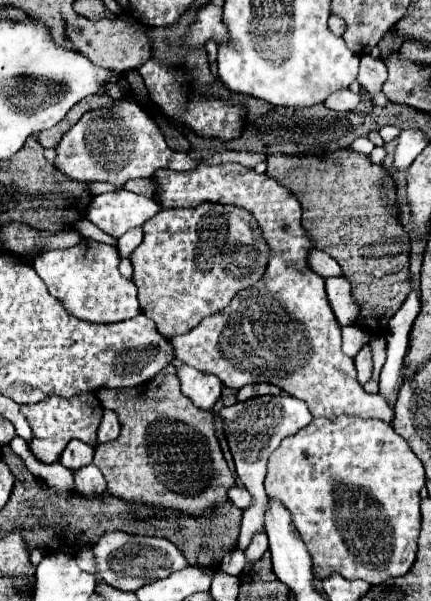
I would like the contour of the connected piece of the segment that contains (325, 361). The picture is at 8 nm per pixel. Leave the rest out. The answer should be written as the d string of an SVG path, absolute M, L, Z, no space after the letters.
M202 163L196 169L182 171L182 173L158 169L150 179L156 185L154 199L164 207L196 207L200 203L222 203L222 205L236 205L250 211L258 227L262 229L262 237L270 245L270 261L266 273L256 285L236 293L234 299L220 313L202 319L200 325L194 327L190 333L170 339L176 357L194 369L216 375L224 387L242 389L248 383L272 383L282 391L286 391L288 395L308 403L312 417L334 419L340 415L350 415L350 417L380 419L390 423L394 419L394 413L388 407L386 399L368 395L362 389L362 385L356 379L354 361L346 357L340 349L342 345L340 325L328 303L324 277L314 273L308 265L308 253L314 249L314 243L310 241L310 237L306 235L300 223L302 209L298 199L272 177L258 175L256 171L246 169L238 163L224 163L224 165Z

